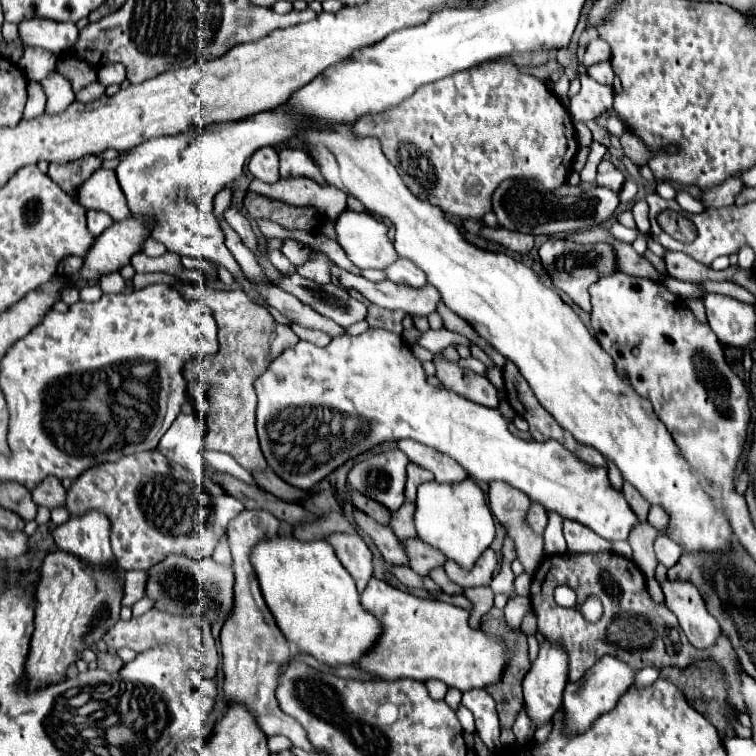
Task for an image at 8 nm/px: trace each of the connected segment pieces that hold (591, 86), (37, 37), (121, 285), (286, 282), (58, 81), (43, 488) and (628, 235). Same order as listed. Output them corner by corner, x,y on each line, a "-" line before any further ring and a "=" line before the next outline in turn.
579,73
580,90
570,100
569,113
573,120
587,122
613,105
613,88
602,85
587,73
=
27,19
19,23
19,37
25,45
41,47
53,53
69,49
77,41
75,23
59,23
53,19
=
113,273
113,275
105,275
101,277
99,281
99,287
103,289
103,293
121,293
127,289
123,277
119,273
=
295,273
291,277
281,275
281,279
275,281
275,285
295,295
301,303
313,307
321,315
327,315
341,327
349,327
357,321
363,321
367,315
367,309
363,303
351,299
345,289
339,289
333,283
321,287
315,281
309,281
=
57,71
49,79
43,79
41,83
47,93
47,109
45,109
47,113
61,113
67,109
67,105
75,101
71,83
=
47,477
39,487
33,489
33,501
47,509
65,505
65,489
57,477
=
616,222
610,228
610,233
619,241
626,243
633,243
635,239
641,234
638,229
629,229

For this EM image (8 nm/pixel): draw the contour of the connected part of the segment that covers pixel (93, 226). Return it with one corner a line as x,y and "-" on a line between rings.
87,211
87,229
91,235
101,235
103,227
111,227
113,219
107,213
99,213
99,211

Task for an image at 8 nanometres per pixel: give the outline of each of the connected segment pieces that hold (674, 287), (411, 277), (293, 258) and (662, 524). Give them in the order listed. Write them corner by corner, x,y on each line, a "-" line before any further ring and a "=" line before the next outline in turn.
669,277
669,279
665,281
665,285
667,285
667,289
669,289
671,293
679,295
681,299
685,299
685,297
699,297
699,295
701,295
701,291
699,291
699,287
697,287
695,283
683,283
683,281
679,281
679,279
=
397,259
395,263
391,263
391,267
385,269
385,277
393,283
401,283
401,285
409,285
409,287
427,285
427,277
423,275
423,271
419,271
419,267
415,267
415,263
411,263
407,259
=
283,241
281,253
283,253
295,267
299,267
299,265
303,265
303,263
307,263
307,261
311,259
311,249
305,247
305,245
301,245
301,243
297,243
297,241
=
653,505
649,511
649,523
657,529
665,529
667,527
667,511
663,511
663,507

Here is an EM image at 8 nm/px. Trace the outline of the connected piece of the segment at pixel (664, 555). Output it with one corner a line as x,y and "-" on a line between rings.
661,535
661,537
655,541
655,553
657,553
659,563
663,563
665,567
673,567
673,565
679,561
683,549
681,549
675,541
671,541
669,537
663,537
663,535

